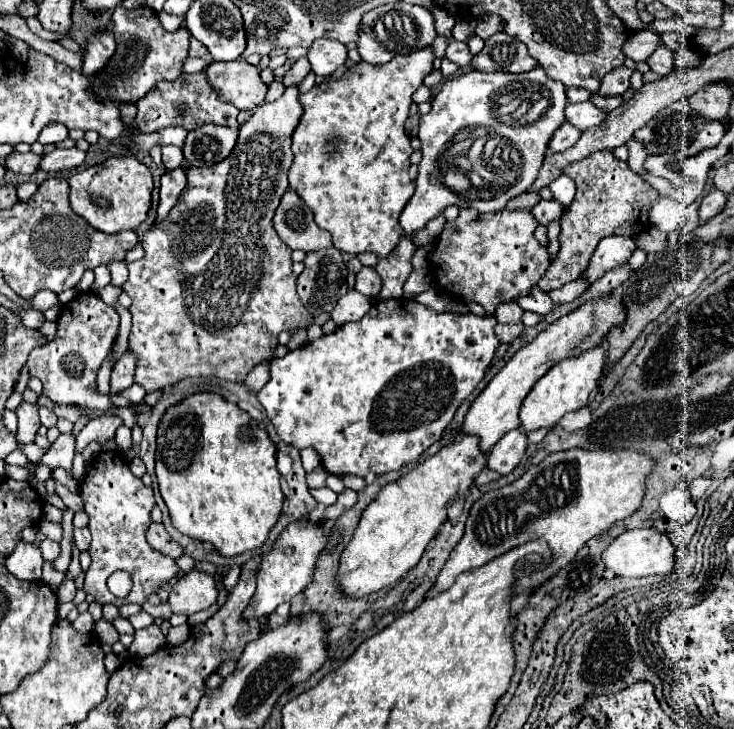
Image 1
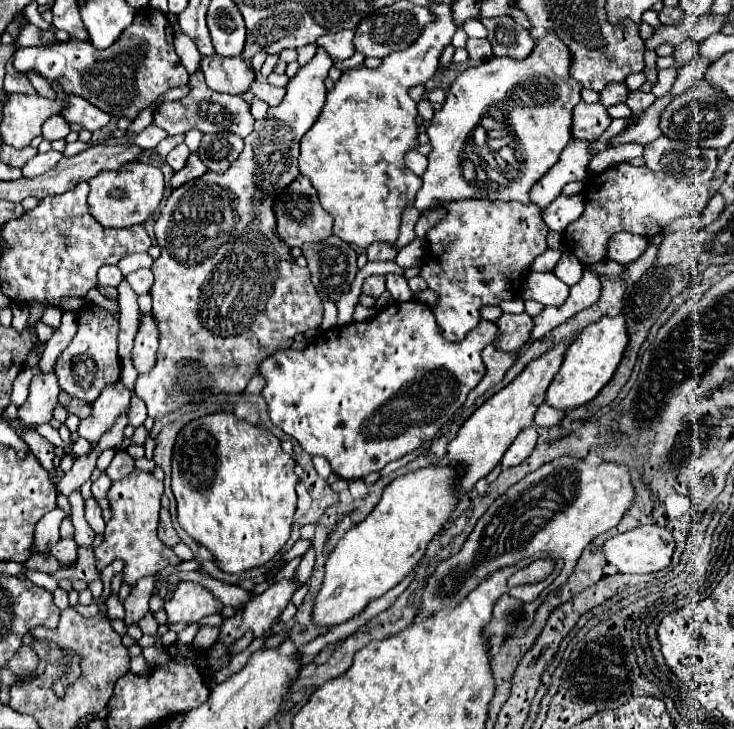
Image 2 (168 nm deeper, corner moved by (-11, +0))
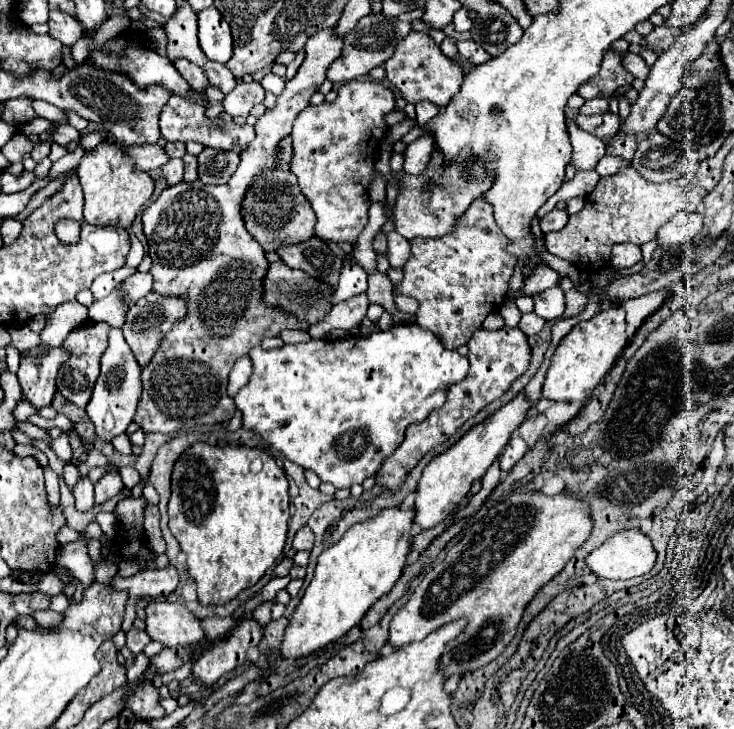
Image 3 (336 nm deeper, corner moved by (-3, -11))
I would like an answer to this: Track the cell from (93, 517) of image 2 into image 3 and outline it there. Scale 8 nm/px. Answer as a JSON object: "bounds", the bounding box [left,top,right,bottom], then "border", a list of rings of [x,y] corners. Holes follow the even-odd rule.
{"bounds":[72,478,94,512],"border":[[[80,478],[72,490],[78,512],[90,512],[94,508],[94,484],[88,478]]]}

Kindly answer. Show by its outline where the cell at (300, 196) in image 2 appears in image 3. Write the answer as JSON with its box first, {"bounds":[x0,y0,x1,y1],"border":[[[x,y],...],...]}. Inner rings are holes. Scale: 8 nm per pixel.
{"bounds":[244,168,316,252],"border":[[[276,168],[276,172],[268,172],[268,176],[260,176],[260,180],[256,180],[252,192],[244,198],[244,220],[248,232],[252,232],[266,252],[276,252],[280,246],[300,244],[316,236],[316,214],[312,212],[306,196],[300,192],[296,176],[282,168]]]}

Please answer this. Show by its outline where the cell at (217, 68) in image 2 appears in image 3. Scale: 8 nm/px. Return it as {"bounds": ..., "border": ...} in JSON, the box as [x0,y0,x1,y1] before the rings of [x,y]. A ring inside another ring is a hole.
{"bounds":[174,58,210,92],"border":[[[184,58],[176,60],[174,66],[182,74],[182,78],[190,84],[190,88],[194,88],[196,92],[204,92],[210,86],[210,80],[206,78],[206,74],[204,74],[204,70],[200,66],[196,66],[196,64],[192,64],[192,62],[184,60]]]}

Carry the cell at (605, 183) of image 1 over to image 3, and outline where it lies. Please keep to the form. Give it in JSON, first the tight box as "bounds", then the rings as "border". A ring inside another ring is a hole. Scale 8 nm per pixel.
{"bounds":[546,166,706,274],"border":[[[630,166],[620,170],[614,176],[600,178],[596,188],[586,196],[586,206],[570,216],[568,226],[560,232],[546,234],[548,252],[568,260],[584,274],[596,274],[608,266],[610,250],[618,242],[632,242],[632,244],[646,244],[656,238],[658,230],[678,212],[688,210],[694,212],[698,204],[704,200],[706,190],[698,184],[686,182],[684,178],[652,184],[646,182],[636,170]]]}

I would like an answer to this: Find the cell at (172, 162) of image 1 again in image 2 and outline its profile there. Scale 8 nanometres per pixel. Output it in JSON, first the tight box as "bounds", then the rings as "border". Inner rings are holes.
{"bounds":[166,143,190,171],"border":[[[182,143],[178,147],[174,147],[168,155],[166,155],[166,163],[174,169],[174,171],[180,171],[184,165],[186,165],[186,159],[190,155],[190,149]]]}

